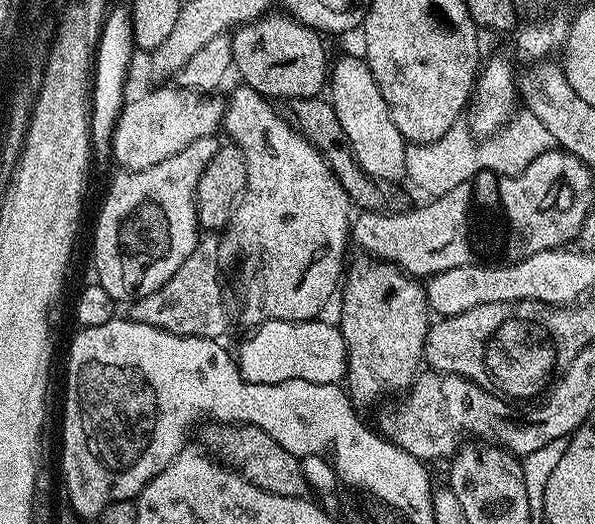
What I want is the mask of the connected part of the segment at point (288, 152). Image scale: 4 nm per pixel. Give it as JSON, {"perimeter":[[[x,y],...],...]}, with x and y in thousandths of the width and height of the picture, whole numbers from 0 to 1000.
{"perimeter":[[[400,164],[388,176],[388,185],[380,185],[378,204],[375,208],[373,250],[382,250],[388,263],[387,273],[402,282],[408,294],[410,307],[415,313],[415,359],[408,366],[408,376],[388,414],[387,426],[378,435],[382,447],[382,466],[402,489],[415,489],[408,496],[408,611],[420,622],[434,622],[444,611],[528,611],[538,601],[536,595],[550,580],[550,571],[556,563],[565,563],[566,552],[573,542],[573,529],[580,519],[580,496],[576,504],[576,487],[587,473],[587,445],[593,426],[593,382],[580,366],[580,357],[563,338],[560,324],[550,315],[546,302],[509,260],[503,244],[481,237],[466,216],[455,208],[457,193],[450,185],[440,183],[432,172],[413,164]]]}

